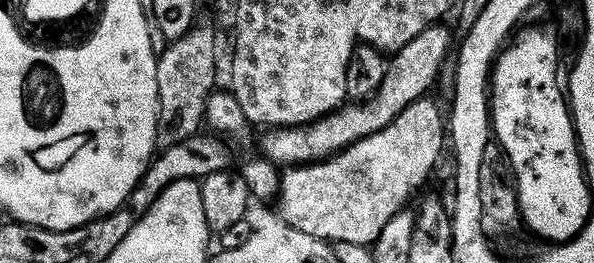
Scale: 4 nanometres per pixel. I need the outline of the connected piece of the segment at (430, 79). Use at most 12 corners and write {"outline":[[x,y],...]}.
{"outline":[[428,26],[389,58],[380,91],[306,125],[271,128],[278,167],[325,161],[435,88],[452,47]]}

